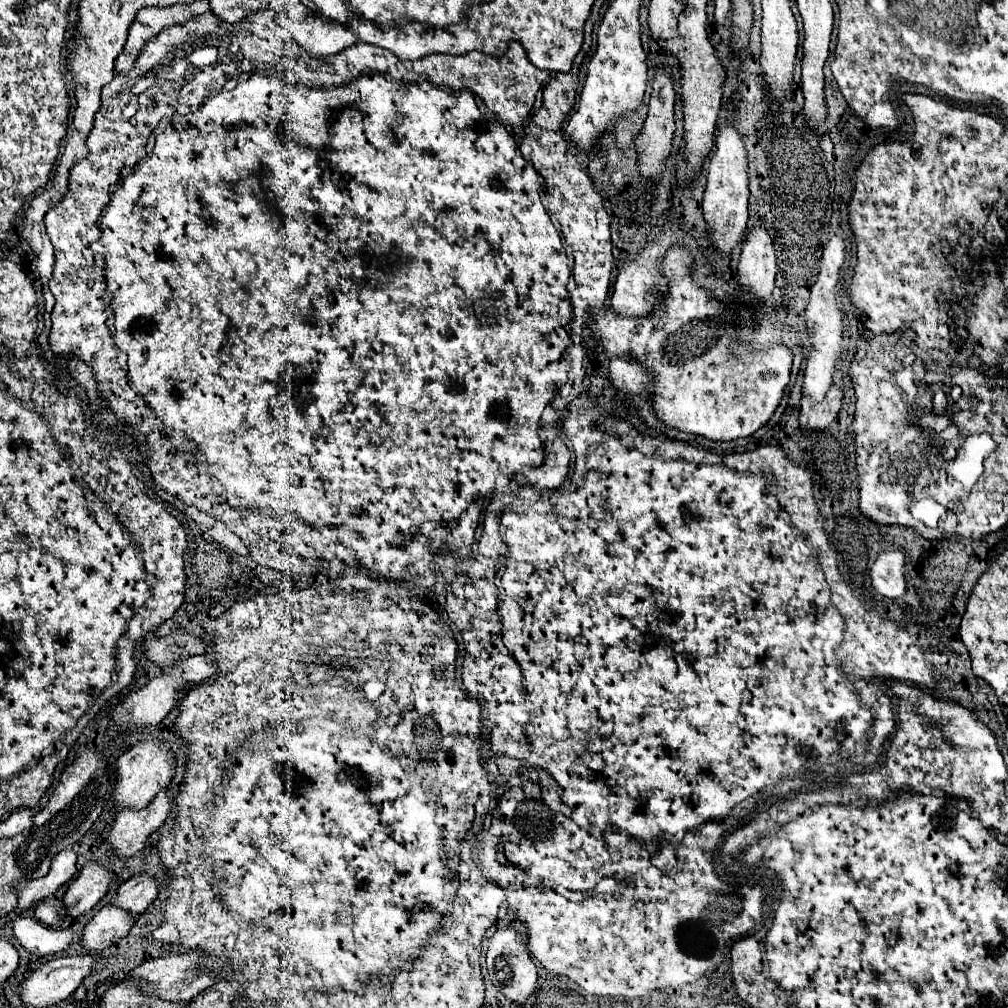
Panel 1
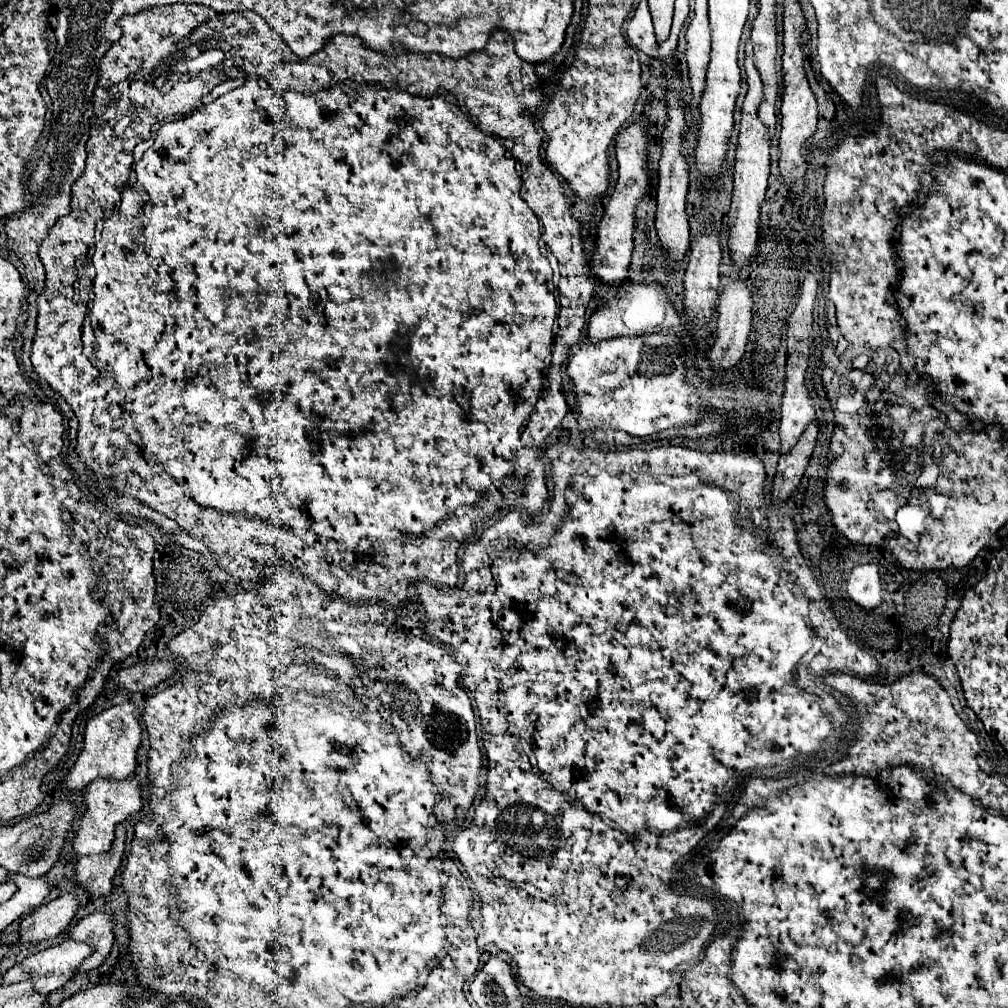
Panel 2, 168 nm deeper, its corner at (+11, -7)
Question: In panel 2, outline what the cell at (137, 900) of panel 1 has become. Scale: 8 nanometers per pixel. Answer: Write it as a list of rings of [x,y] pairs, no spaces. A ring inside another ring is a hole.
[[[99,910],[99,912],[85,916],[79,924],[75,924],[69,930],[67,938],[93,944],[93,956],[89,956],[89,960],[85,960],[85,964],[81,964],[81,968],[77,968],[77,972],[89,972],[93,968],[101,966],[105,956],[111,952],[111,946],[113,946],[111,912]]]

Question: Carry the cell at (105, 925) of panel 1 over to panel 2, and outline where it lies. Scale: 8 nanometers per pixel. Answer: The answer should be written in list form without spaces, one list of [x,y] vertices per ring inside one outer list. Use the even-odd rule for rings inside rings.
[[[63,940],[57,946],[41,950],[37,954],[27,956],[21,964],[15,964],[5,972],[3,986],[29,980],[37,992],[43,996],[51,994],[53,990],[61,988],[71,976],[73,970],[93,952],[91,946]]]

